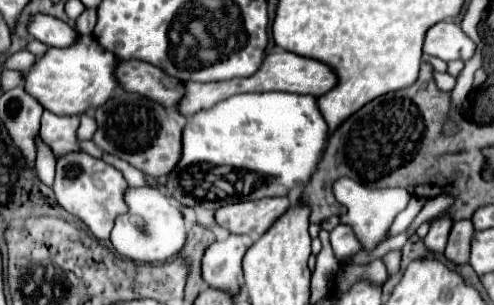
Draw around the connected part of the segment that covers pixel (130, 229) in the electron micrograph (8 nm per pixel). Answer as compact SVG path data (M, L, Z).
M128 187L124 193L128 211L116 217L110 241L122 257L138 263L160 263L180 253L186 241L186 225L176 203L156 187Z

